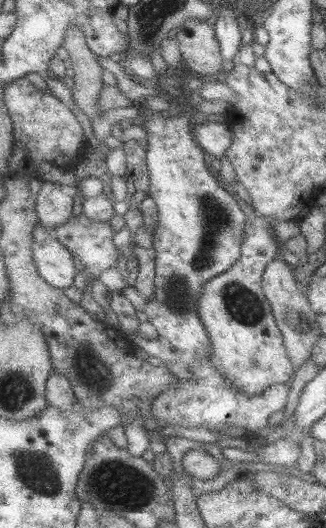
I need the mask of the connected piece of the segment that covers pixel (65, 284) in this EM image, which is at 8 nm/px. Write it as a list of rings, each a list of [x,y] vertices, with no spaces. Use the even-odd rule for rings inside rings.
[[[37,223],[33,232],[33,259],[41,278],[44,278],[54,288],[67,289],[74,284],[78,268],[74,265],[73,254],[57,239],[53,231],[50,231]]]

